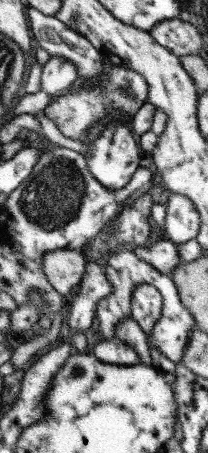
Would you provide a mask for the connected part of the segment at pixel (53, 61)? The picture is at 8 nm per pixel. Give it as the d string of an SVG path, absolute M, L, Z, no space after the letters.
M59 56L50 57L42 66L40 89L50 95L59 94L77 80L77 70L71 60Z

